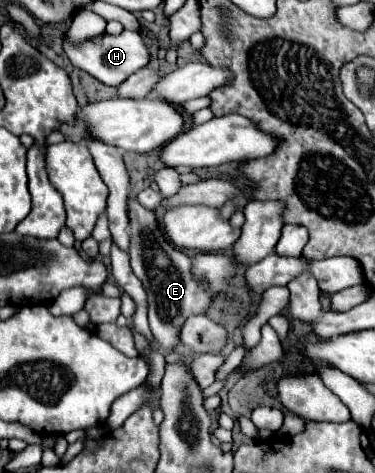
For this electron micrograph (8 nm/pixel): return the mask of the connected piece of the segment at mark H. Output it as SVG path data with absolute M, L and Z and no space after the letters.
M123 29L119 35L103 33L103 35L97 35L93 39L83 41L83 43L71 43L67 37L63 37L63 51L67 53L69 61L75 67L87 71L89 75L93 75L101 83L113 85L113 87L121 85L131 73L145 67L151 59L151 53L145 45L145 39L137 31L127 31L127 29Z

